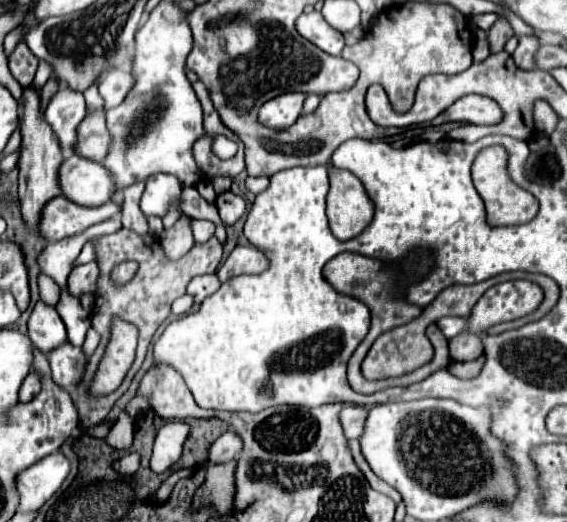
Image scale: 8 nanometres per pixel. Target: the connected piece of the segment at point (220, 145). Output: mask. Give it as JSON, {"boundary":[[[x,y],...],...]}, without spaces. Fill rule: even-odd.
{"boundary":[[[219,135],[214,137],[212,145],[213,153],[221,159],[229,159],[237,152],[237,144],[226,137]]]}

